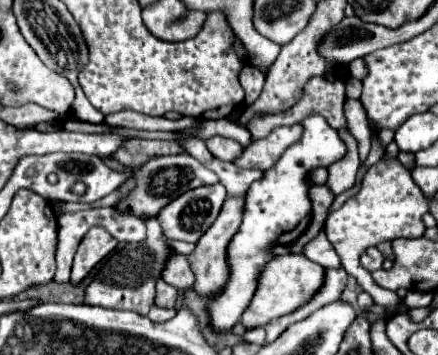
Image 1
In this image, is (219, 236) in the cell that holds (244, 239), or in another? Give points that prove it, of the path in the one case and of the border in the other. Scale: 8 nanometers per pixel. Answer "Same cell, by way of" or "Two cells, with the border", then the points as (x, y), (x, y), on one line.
Two cells, with the border (218, 291), (219, 288), (223, 288), (223, 284), (227, 283), (227, 278), (230, 274), (229, 267), (227, 266), (226, 247), (242, 224), (245, 195)

